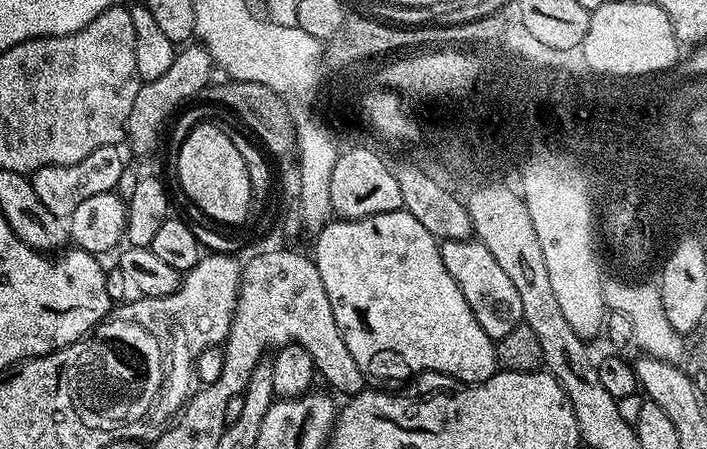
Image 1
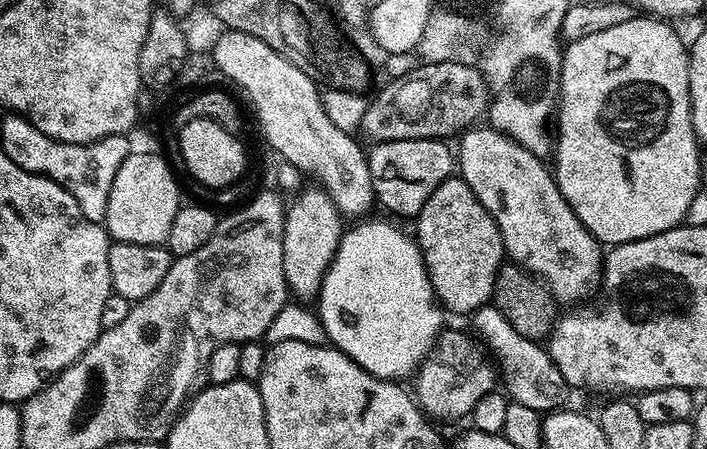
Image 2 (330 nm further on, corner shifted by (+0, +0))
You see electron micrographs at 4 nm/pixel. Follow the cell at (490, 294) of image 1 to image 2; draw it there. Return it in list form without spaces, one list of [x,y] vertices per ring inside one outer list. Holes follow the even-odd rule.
[[[459,178],[442,182],[442,186],[426,198],[426,206],[422,206],[414,224],[414,239],[424,253],[424,265],[437,301],[449,313],[457,312],[464,317],[487,305],[492,298],[500,265],[505,263],[506,253],[494,218],[490,218],[486,206],[474,198],[474,190],[470,190],[470,186]]]

